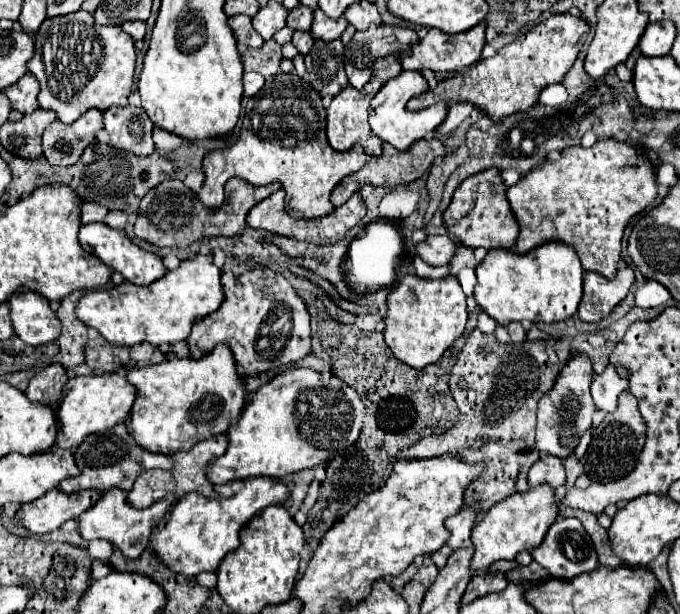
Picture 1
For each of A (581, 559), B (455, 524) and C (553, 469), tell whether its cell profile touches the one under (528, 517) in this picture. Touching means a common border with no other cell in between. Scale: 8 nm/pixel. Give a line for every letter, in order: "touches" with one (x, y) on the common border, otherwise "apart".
A: touches (545, 534)
B: touches (471, 529)
C: touches (547, 485)

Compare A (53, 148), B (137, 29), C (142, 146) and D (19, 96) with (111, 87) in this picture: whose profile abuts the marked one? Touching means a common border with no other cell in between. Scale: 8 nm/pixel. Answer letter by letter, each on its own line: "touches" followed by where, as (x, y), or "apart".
A: touches (79, 116)
B: touches (127, 33)
C: touches (115, 105)
D: touches (38, 84)

